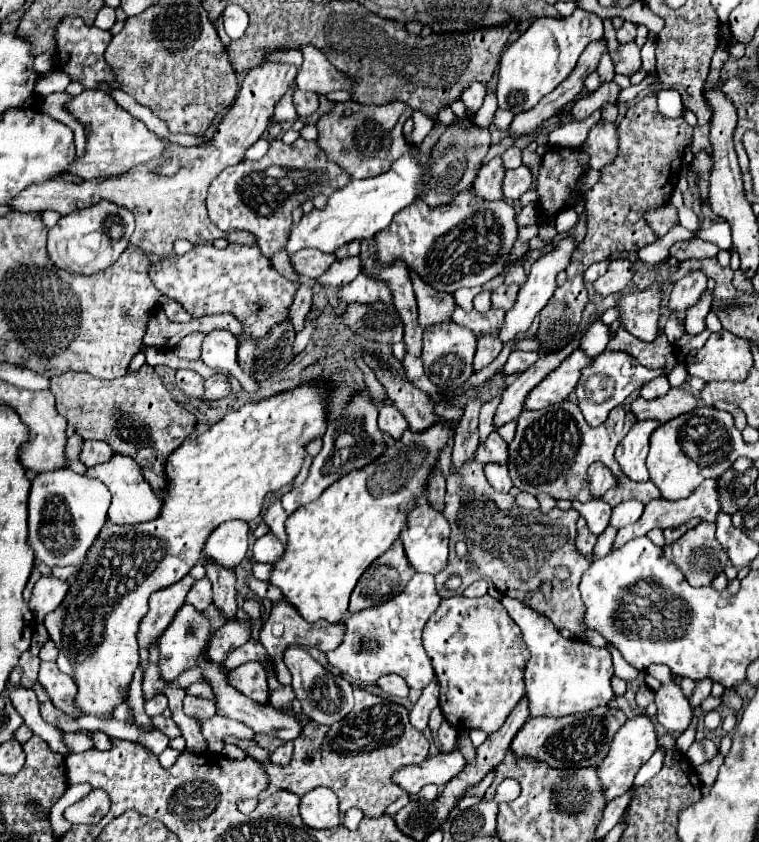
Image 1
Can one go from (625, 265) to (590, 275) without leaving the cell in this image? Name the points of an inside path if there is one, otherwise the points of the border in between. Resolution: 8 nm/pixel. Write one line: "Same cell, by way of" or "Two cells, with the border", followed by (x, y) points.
Two cells, with the border (593, 284), (599, 278), (601, 278), (601, 276), (604, 276), (606, 274), (607, 268), (609, 267), (611, 261)

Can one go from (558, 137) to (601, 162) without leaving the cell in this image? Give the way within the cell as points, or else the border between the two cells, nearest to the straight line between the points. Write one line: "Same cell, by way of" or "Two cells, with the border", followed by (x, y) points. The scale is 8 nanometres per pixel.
Two cells, with the border (582, 147), (582, 145), (585, 143), (585, 140), (587, 140), (589, 130), (591, 130), (591, 128), (595, 124), (597, 124), (597, 121), (601, 119)

